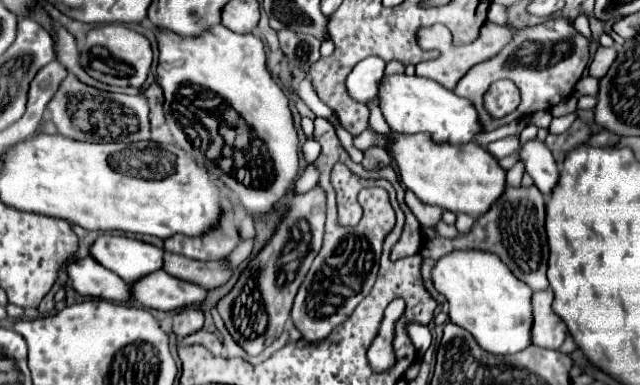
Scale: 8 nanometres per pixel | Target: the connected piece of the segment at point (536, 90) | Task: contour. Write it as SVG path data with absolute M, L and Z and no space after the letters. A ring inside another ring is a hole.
M559 17L555 21L545 21L541 25L523 27L523 29L511 27L511 25L507 25L507 27L511 29L511 41L495 57L473 65L459 79L459 83L453 89L455 95L465 97L475 105L483 131L493 131L501 125L507 125L515 119L523 119L523 117L537 113L537 111L547 111L553 105L557 105L559 101L567 99L589 63L589 39L583 37L573 27L571 19ZM497 79L511 79L521 89L519 109L515 113L509 113L503 119L493 119L483 109L483 93Z

